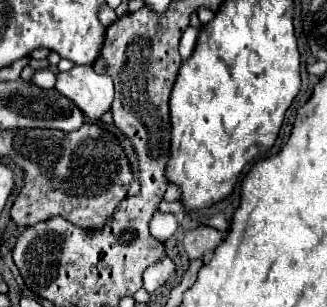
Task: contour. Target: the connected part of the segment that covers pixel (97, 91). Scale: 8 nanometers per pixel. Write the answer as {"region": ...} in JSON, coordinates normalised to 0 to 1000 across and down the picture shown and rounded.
{"region":[[[226,215],[208,235],[177,235],[171,254],[171,293],[220,326],[269,391],[306,391],[336,365],[349,326],[336,248],[294,241],[281,215]]]}

